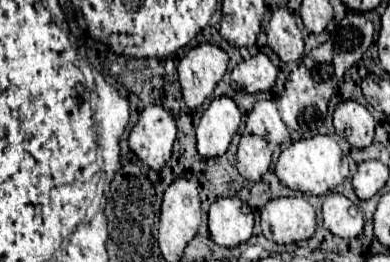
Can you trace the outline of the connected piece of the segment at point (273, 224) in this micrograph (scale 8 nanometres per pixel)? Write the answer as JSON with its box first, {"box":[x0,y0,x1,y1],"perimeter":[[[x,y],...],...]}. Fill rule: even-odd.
{"box":[261,197,315,243],"perimeter":[[[303,197],[271,199],[261,211],[261,229],[269,241],[299,243],[315,235],[315,209]]]}

